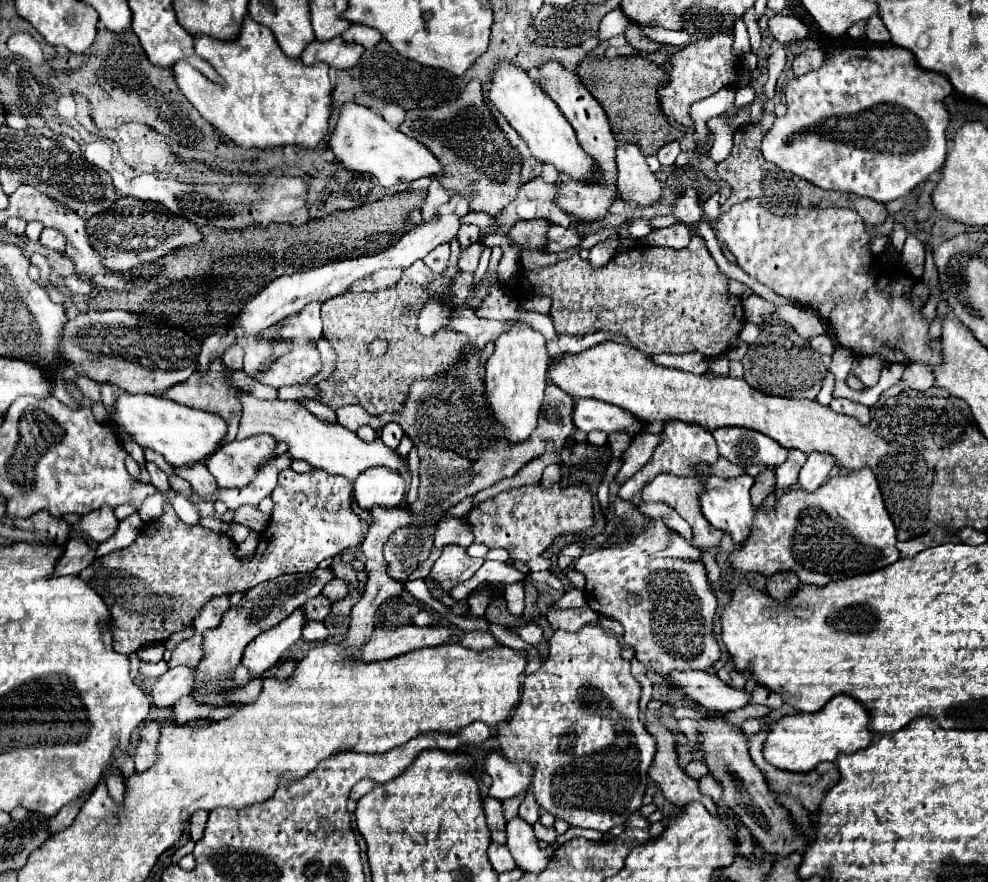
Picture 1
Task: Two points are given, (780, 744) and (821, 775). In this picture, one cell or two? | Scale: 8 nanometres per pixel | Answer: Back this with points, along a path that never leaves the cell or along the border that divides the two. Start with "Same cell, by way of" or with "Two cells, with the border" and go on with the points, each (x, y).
Two cells, with the border (768, 725), (768, 735), (765, 735), (763, 755), (772, 766), (794, 773), (813, 770), (822, 762), (836, 762)

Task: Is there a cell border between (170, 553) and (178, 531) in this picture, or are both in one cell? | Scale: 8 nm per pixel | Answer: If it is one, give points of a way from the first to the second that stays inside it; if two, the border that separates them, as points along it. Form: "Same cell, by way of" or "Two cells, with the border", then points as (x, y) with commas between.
Same cell, by way of (173, 554)

